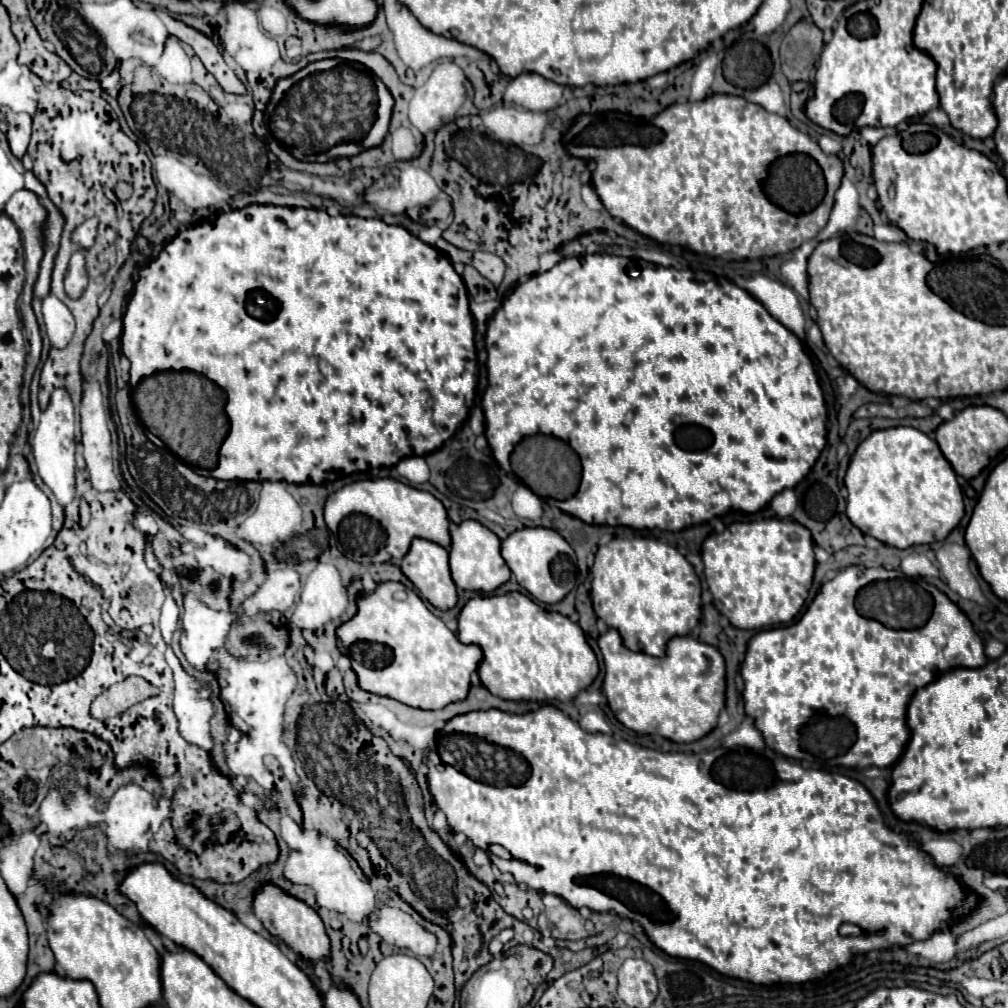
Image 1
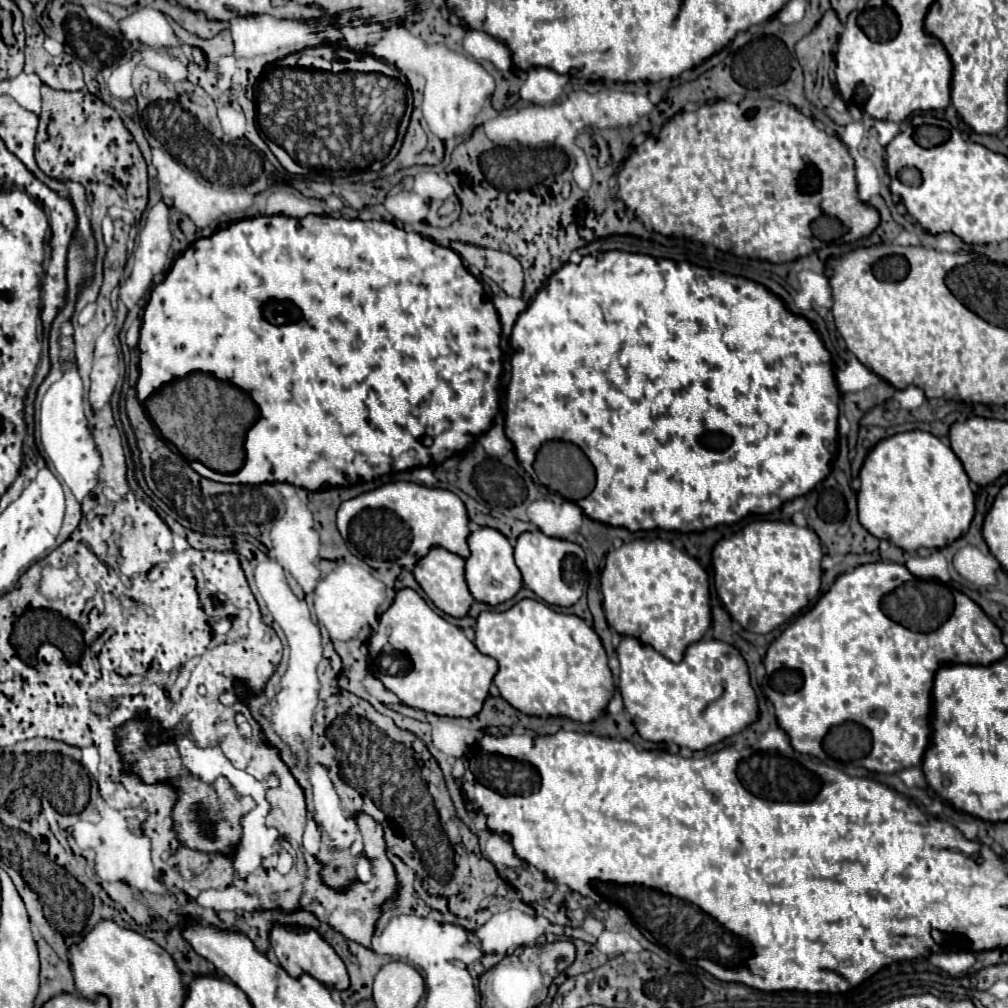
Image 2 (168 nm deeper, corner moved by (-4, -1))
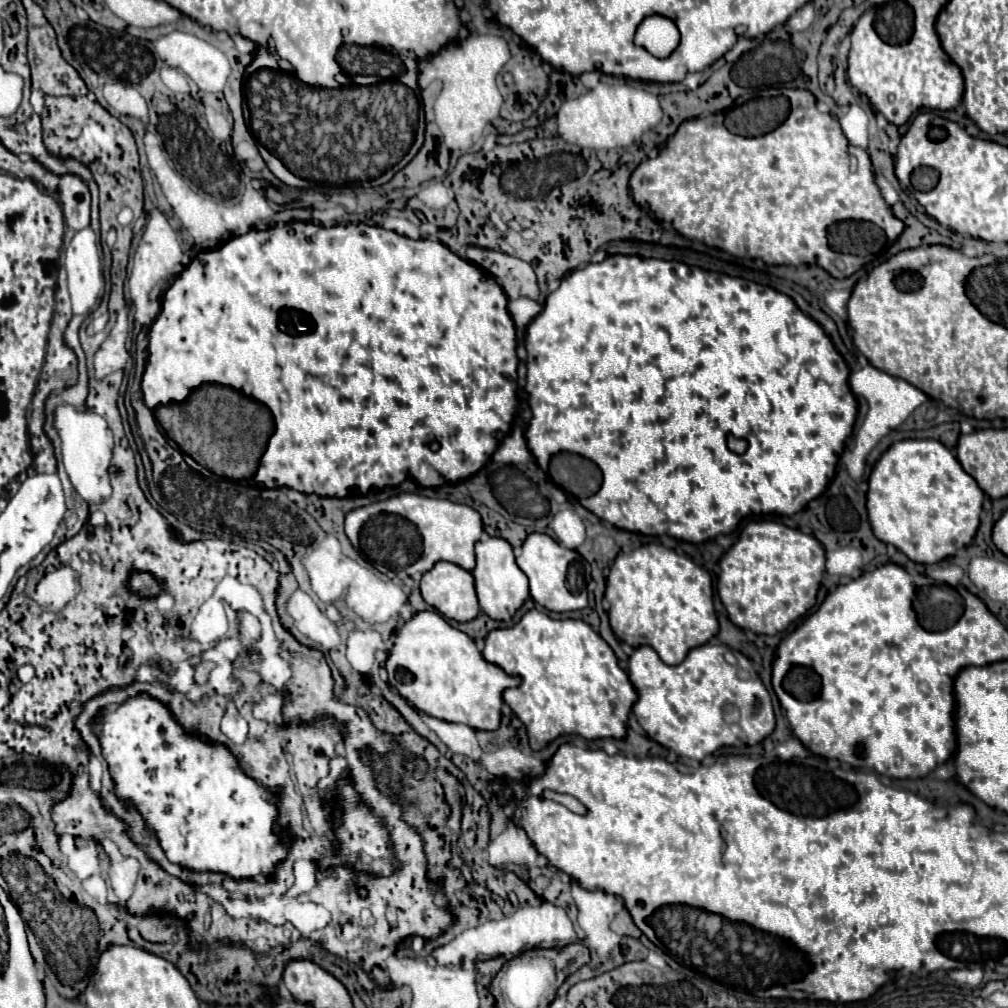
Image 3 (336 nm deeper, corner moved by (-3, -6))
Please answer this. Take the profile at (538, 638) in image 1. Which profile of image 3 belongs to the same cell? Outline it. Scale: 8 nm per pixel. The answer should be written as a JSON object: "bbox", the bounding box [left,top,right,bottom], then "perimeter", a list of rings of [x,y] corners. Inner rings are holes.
{"bbox":[483,610,637,750],"perimeter":[[[529,610],[515,626],[495,628],[487,634],[483,658],[503,668],[509,676],[521,678],[517,688],[507,688],[503,692],[503,700],[527,726],[533,750],[541,750],[547,742],[561,734],[579,734],[587,740],[625,736],[627,718],[637,698],[635,688],[627,674],[617,666],[617,658],[607,642],[583,620],[553,620],[539,610]]]}

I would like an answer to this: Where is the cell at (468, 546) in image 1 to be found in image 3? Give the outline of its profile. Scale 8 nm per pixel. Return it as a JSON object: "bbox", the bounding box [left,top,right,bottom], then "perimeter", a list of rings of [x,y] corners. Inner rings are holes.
{"bbox":[471,536,529,620],"perimeter":[[[483,536],[479,542],[475,542],[475,554],[477,554],[477,566],[473,568],[471,574],[475,578],[475,592],[481,610],[493,620],[511,620],[517,608],[529,598],[527,576],[515,564],[511,544],[503,538]]]}

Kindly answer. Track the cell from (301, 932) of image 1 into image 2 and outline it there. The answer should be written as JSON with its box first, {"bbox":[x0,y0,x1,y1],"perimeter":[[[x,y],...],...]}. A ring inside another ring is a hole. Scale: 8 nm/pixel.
{"bbox":[270,927,350,991],"perimeter":[[[274,927],[270,939],[272,939],[272,949],[280,961],[280,967],[288,975],[300,977],[308,973],[322,985],[338,991],[344,991],[350,987],[350,979],[342,959],[336,955],[336,951],[332,951],[332,947],[328,947],[328,943],[324,943],[324,939],[320,939],[320,935],[316,935],[316,931],[302,929],[302,927]]]}

